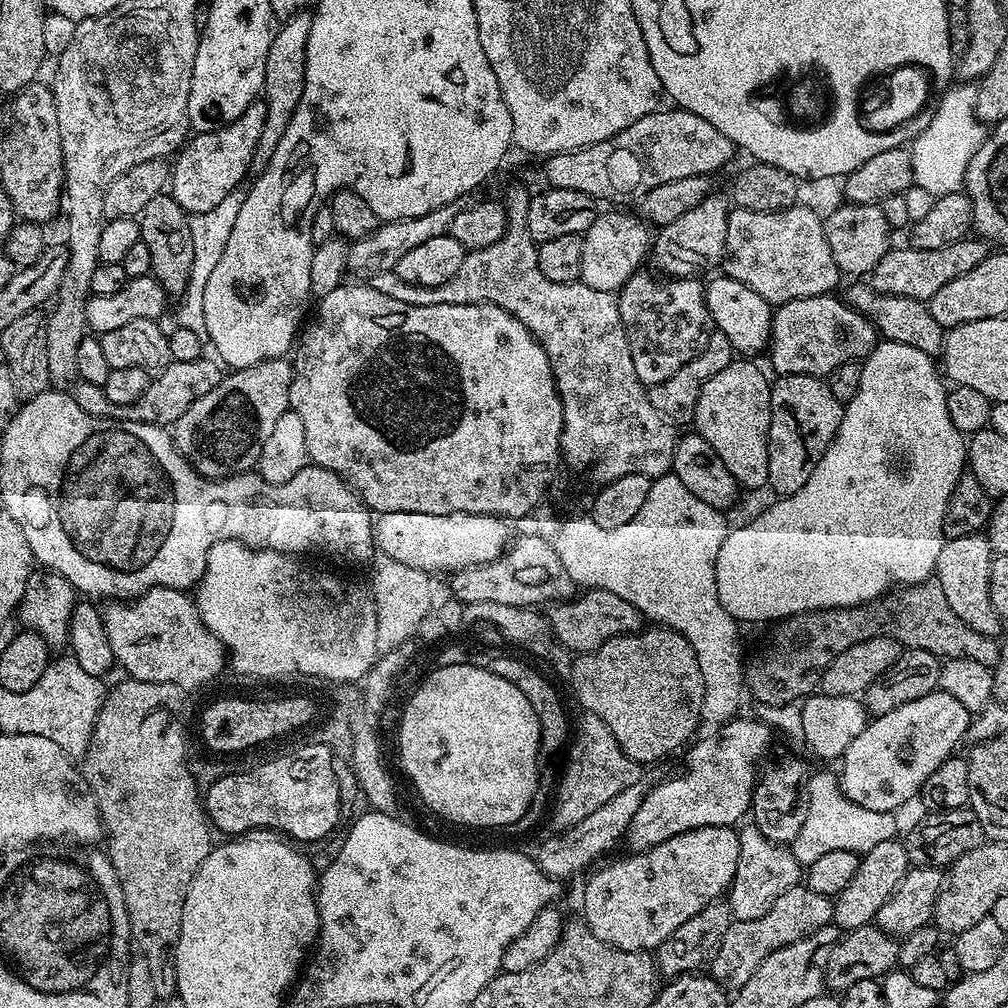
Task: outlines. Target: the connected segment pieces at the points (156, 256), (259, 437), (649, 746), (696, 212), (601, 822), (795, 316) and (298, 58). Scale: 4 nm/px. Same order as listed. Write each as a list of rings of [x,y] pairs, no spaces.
[[[161,194],[150,198],[140,211],[140,240],[146,242],[150,250],[151,275],[160,281],[169,297],[179,298],[190,282],[190,266],[194,266],[194,242],[190,238],[190,216],[178,206],[171,194]]]
[[[281,358],[229,371],[210,394],[198,398],[176,420],[171,429],[172,443],[197,474],[208,480],[225,480],[237,472],[251,472],[257,467],[266,438],[270,438],[278,418],[289,411],[293,367],[291,359]]]
[[[648,626],[630,636],[610,638],[610,642],[592,652],[579,653],[572,664],[570,687],[581,709],[594,713],[602,718],[602,722],[606,722],[606,726],[610,726],[610,734],[618,738],[618,746],[626,750],[634,763],[641,766],[652,764],[680,747],[683,749],[697,735],[696,727],[702,724],[704,714],[702,670],[690,642],[686,642],[686,638],[682,638],[682,634],[674,629]]]
[[[708,195],[698,202],[698,206],[694,206],[694,210],[686,210],[682,218],[663,225],[657,231],[660,233],[655,233],[654,254],[656,250],[656,264],[664,271],[661,273],[672,278],[687,276],[695,273],[695,268],[708,268],[711,264],[719,265],[723,261],[730,204],[716,195]]]
[[[644,782],[626,786],[626,790],[622,790],[622,794],[614,794],[614,798],[610,798],[610,802],[606,802],[606,806],[594,810],[594,814],[590,814],[587,818],[582,818],[582,822],[578,822],[578,826],[570,826],[552,834],[556,836],[550,837],[537,852],[534,852],[537,866],[557,882],[564,882],[567,876],[578,875],[583,868],[591,869],[601,859],[599,856],[603,852],[610,851],[619,840],[621,843],[625,839],[630,822],[634,818],[634,814],[638,814],[638,806],[642,806],[648,790],[649,785]]]
[[[829,294],[826,296],[815,296],[814,298],[794,298],[790,302],[779,305],[772,313],[772,334],[770,337],[770,352],[772,348],[772,368],[771,371],[780,376],[819,376],[826,378],[835,368],[843,364],[863,361],[864,357],[872,353],[872,349],[878,343],[878,333],[876,327],[866,319],[858,310],[854,310],[850,305],[844,303],[839,295]]]
[[[301,10],[287,17],[277,27],[274,42],[270,42],[270,54],[266,54],[266,74],[262,99],[266,106],[266,123],[262,125],[262,136],[258,138],[258,146],[252,155],[253,173],[263,172],[270,162],[278,142],[282,142],[282,134],[286,134],[286,126],[290,126],[290,118],[298,106],[298,98],[302,98],[302,86],[306,78],[306,41],[310,38],[310,22],[312,12]]]

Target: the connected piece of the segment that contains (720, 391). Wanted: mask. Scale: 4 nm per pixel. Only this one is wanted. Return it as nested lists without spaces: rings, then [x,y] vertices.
[[[733,358],[726,370],[714,374],[702,394],[698,394],[695,431],[722,458],[726,470],[734,474],[737,485],[744,488],[764,488],[768,483],[768,431],[772,413],[772,384],[769,373],[751,364],[748,358]]]

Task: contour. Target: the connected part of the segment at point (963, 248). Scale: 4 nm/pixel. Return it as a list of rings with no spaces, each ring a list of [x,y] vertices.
[[[972,239],[950,242],[950,246],[942,246],[942,250],[922,250],[911,246],[889,247],[888,253],[880,259],[878,266],[874,266],[870,274],[872,289],[887,296],[901,296],[928,302],[942,286],[974,270],[974,266],[978,266],[988,257],[989,245],[983,239]]]

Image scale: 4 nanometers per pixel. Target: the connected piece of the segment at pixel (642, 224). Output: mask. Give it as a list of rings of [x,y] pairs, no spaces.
[[[624,212],[599,213],[593,226],[581,237],[582,248],[582,274],[579,281],[590,286],[594,290],[606,290],[607,292],[617,293],[624,287],[624,284],[633,276],[643,265],[641,264],[647,250],[649,253],[652,244],[652,234],[647,223],[637,215],[630,215]]]

